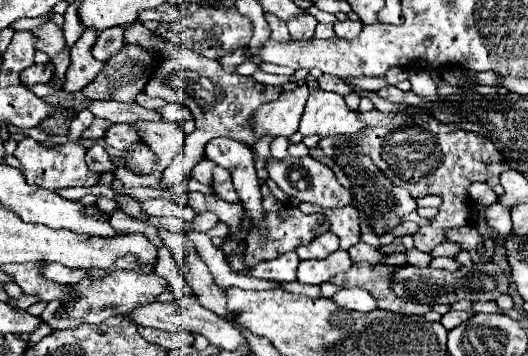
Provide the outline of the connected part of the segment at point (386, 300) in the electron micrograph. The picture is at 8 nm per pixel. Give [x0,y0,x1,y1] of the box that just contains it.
[332,263,430,315]

